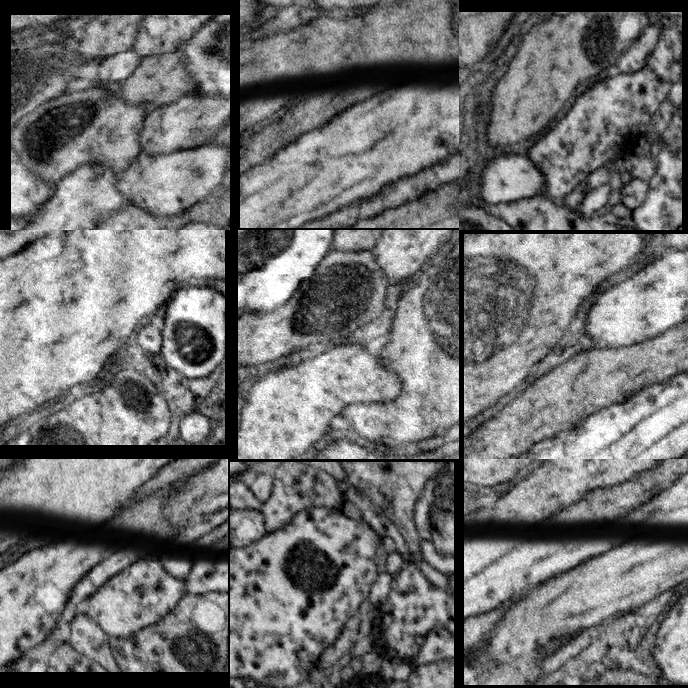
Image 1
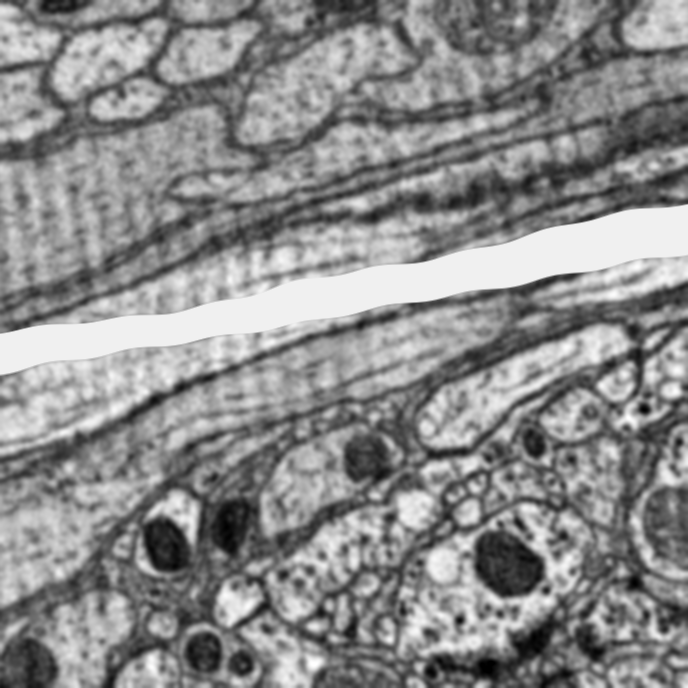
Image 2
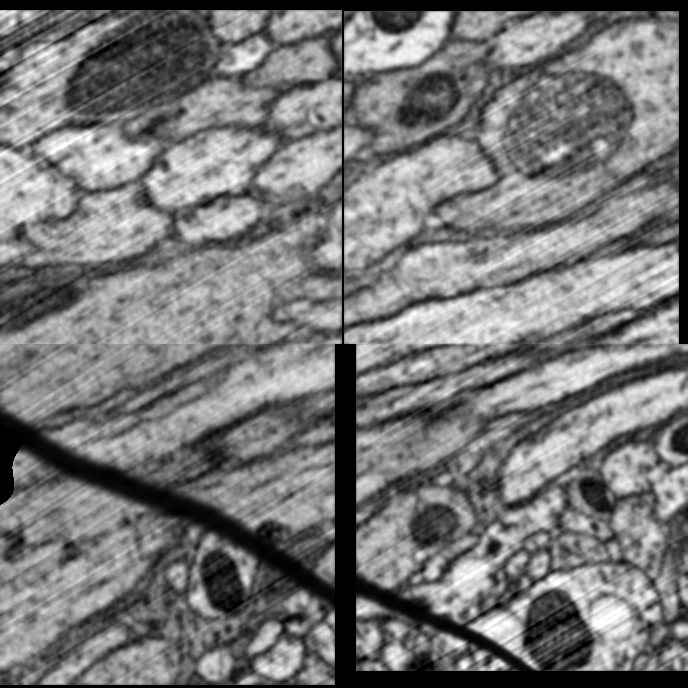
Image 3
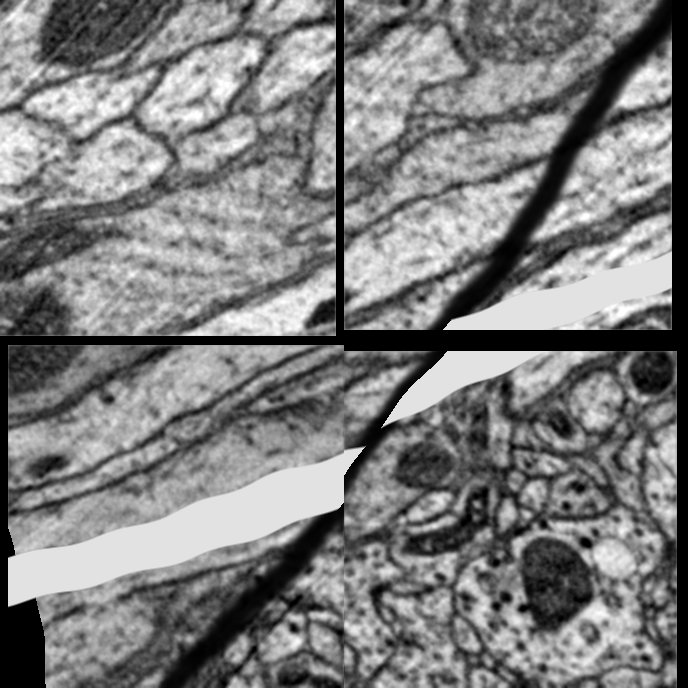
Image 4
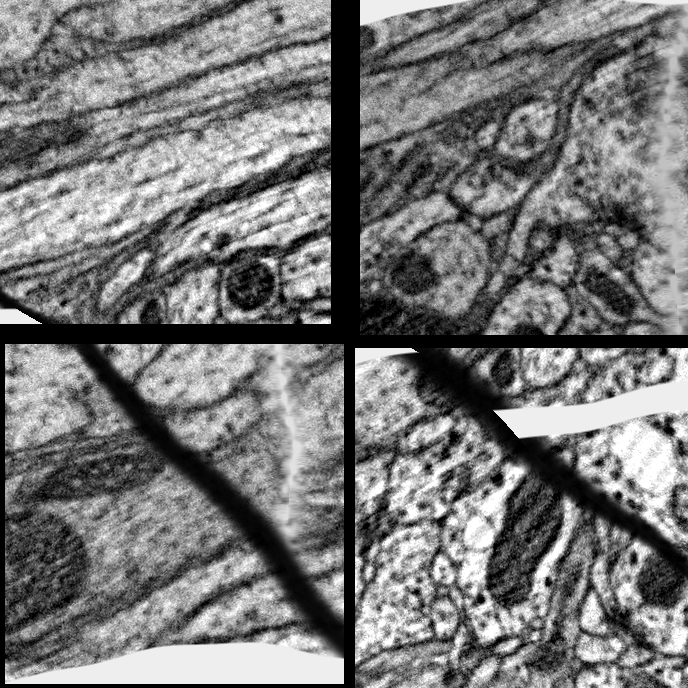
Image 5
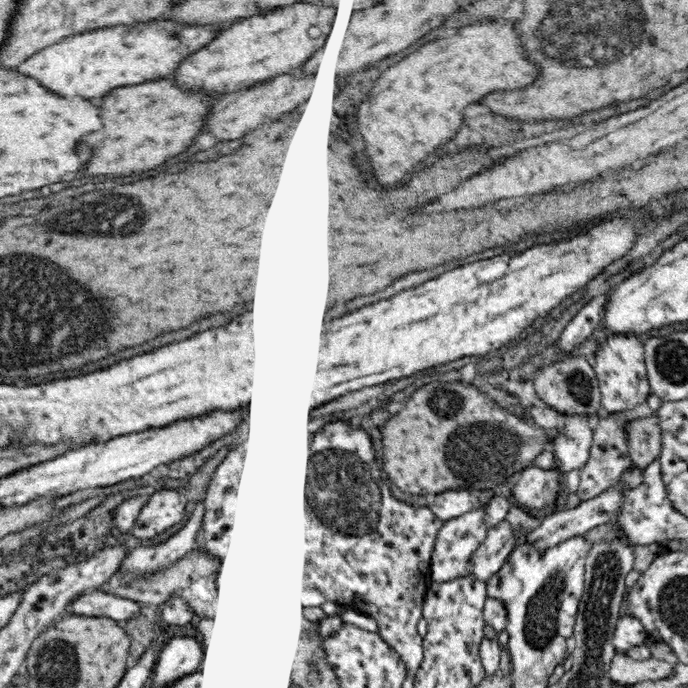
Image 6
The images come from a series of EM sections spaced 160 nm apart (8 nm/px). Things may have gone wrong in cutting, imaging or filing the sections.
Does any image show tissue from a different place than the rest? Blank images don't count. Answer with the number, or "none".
none

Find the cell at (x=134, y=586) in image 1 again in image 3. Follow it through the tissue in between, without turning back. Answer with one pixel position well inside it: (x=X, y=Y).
(x=625, y=469)

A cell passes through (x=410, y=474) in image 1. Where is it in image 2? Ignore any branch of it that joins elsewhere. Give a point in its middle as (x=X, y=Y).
(x=592, y=476)

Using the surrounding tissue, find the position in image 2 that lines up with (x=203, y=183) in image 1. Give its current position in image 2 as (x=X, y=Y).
(x=197, y=69)

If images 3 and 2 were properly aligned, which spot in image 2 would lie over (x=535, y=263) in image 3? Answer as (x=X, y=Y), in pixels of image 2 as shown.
(x=477, y=136)

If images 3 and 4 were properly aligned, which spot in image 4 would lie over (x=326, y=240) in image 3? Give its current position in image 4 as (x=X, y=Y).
(x=298, y=167)

